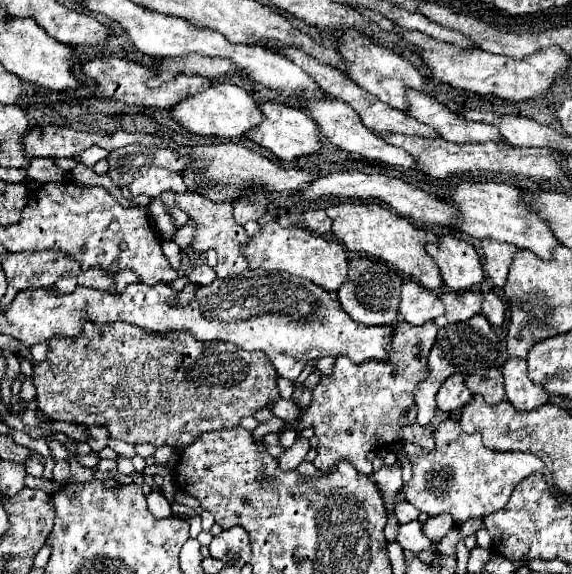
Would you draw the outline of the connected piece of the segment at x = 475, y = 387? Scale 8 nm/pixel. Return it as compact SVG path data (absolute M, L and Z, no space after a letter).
M497 367L485 369L485 375L469 375L465 379L465 385L471 393L483 395L489 403L501 403L505 399L505 385L503 385L503 373Z

